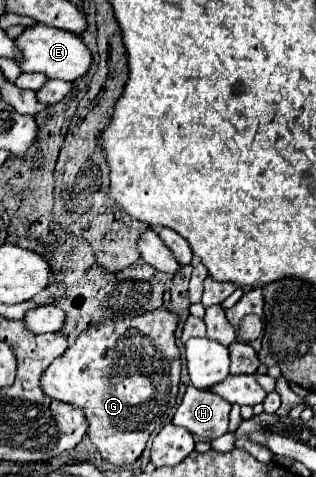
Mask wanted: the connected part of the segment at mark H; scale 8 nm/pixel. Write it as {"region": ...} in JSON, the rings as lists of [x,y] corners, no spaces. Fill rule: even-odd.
{"region":[[[189,385],[177,405],[173,423],[185,427],[193,435],[199,435],[201,439],[215,439],[227,433],[229,409],[231,405],[223,401],[223,397]]]}

